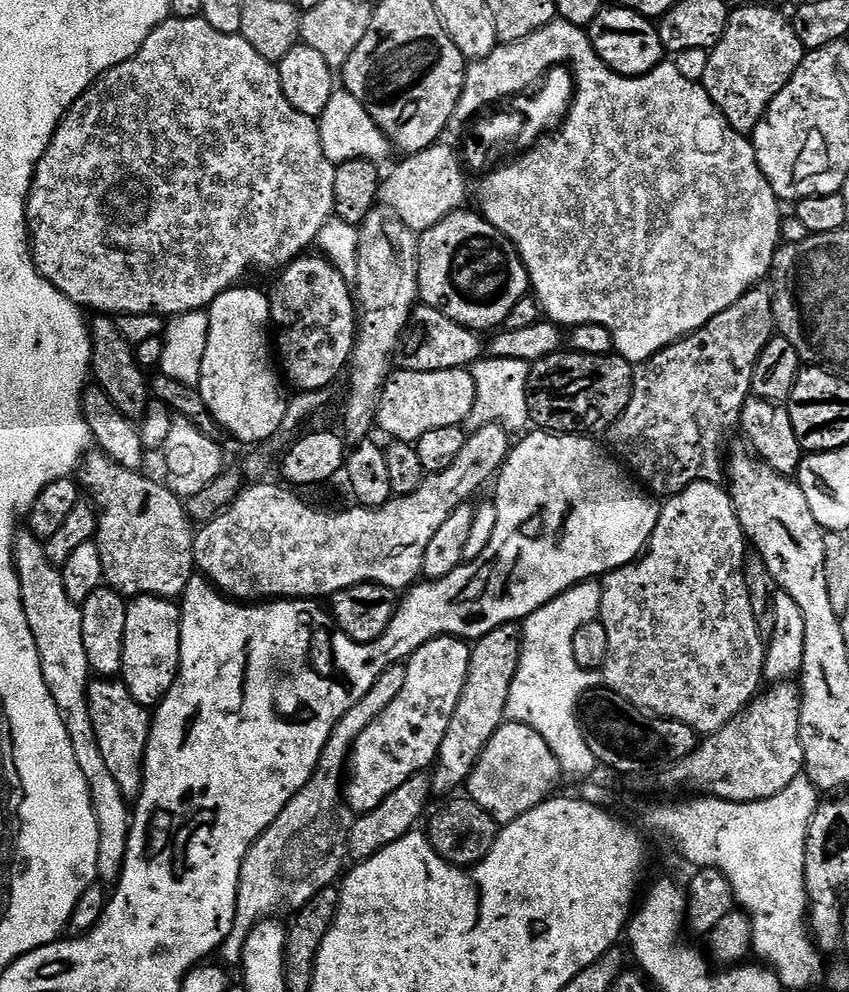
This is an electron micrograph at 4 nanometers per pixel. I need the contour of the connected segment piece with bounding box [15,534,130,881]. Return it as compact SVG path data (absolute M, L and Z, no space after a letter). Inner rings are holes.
M17 535L15 554L22 606L26 622L32 627L36 639L42 674L46 678L46 686L54 702L64 715L74 754L78 758L78 766L82 766L82 774L90 790L94 818L98 822L98 873L105 881L112 879L115 881L121 875L128 850L130 804L125 800L122 790L118 790L118 782L114 782L110 770L106 770L106 762L102 759L102 750L98 750L94 726L90 722L88 713L90 669L86 658L86 646L82 646L81 605L75 604L70 594L66 592L63 571L52 564L37 536Z

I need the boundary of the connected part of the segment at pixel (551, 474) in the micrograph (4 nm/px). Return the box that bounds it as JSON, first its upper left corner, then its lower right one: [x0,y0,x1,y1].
[378,430,661,668]

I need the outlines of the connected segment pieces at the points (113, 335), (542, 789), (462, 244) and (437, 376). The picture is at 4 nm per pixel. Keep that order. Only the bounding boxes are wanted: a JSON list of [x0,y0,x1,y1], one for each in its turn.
[[90,314,150,421],[466,720,562,826],[418,210,529,334],[376,368,476,444]]

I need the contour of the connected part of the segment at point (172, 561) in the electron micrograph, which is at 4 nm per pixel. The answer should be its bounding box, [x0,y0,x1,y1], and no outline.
[78,454,197,600]

